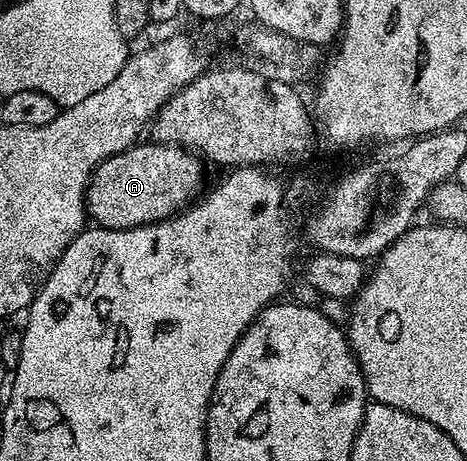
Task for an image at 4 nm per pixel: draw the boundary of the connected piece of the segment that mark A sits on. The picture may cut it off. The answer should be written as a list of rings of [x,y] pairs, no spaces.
[[[139,142],[94,168],[86,186],[86,210],[97,226],[108,231],[123,231],[146,223],[160,223],[195,202],[202,183],[195,156],[174,143],[149,142]]]

